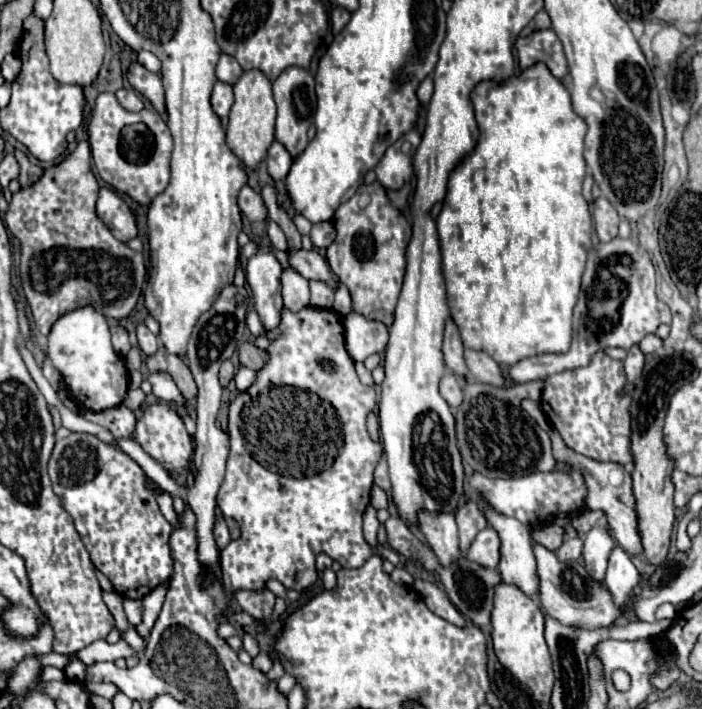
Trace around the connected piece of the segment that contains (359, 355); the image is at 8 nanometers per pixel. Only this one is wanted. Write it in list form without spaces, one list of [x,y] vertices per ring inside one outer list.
[[[350,312],[344,318],[344,330],[348,354],[356,362],[364,362],[374,352],[384,352],[388,344],[388,328],[382,322],[368,320],[356,312]]]

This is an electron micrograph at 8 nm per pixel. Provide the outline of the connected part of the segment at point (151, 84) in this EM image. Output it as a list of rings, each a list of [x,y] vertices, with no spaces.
[[[132,62],[128,72],[126,72],[128,82],[132,84],[132,88],[136,88],[140,94],[144,94],[144,98],[148,98],[154,108],[164,114],[164,88],[162,88],[162,80],[158,74],[148,72],[140,62]]]

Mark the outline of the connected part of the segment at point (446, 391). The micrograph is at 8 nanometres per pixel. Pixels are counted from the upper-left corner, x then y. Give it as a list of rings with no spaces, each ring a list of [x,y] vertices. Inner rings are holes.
[[[444,374],[442,380],[440,380],[440,394],[442,398],[452,406],[452,408],[458,408],[462,404],[462,386],[460,386],[460,380],[454,378],[454,374]]]

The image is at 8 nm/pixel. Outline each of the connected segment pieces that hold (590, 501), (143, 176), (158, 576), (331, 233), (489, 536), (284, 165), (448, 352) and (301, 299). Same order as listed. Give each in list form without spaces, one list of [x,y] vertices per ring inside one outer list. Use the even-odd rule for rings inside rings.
[[[524,400],[522,408],[538,422],[538,426],[542,426],[550,438],[552,438],[552,450],[554,450],[554,458],[560,464],[566,464],[566,468],[570,470],[578,470],[578,474],[582,474],[584,484],[586,484],[586,506],[590,510],[598,508],[606,514],[608,520],[608,530],[612,532],[612,536],[618,540],[618,544],[630,552],[640,556],[642,554],[642,544],[640,544],[640,536],[638,536],[638,520],[636,520],[636,512],[634,512],[634,494],[632,494],[632,478],[630,474],[624,470],[622,464],[614,464],[614,462],[594,462],[592,458],[586,458],[582,454],[574,454],[572,450],[566,450],[566,446],[562,446],[562,438],[558,438],[558,434],[554,434],[554,426],[550,426],[550,422],[546,422],[546,416],[542,414],[540,402],[534,400]]]
[[[104,92],[96,98],[96,106],[92,110],[92,118],[88,124],[88,140],[92,148],[92,158],[98,168],[100,178],[112,186],[114,190],[126,194],[130,200],[140,206],[150,206],[150,202],[168,186],[170,182],[170,154],[172,154],[172,138],[166,122],[156,110],[142,110],[138,114],[122,110],[112,92]],[[144,122],[154,136],[154,146],[146,148],[146,156],[124,156],[120,148],[120,132],[124,126]]]
[[[74,432],[56,442],[48,474],[94,566],[110,578],[118,594],[144,598],[170,578],[174,572],[170,554],[172,526],[162,516],[154,494],[146,488],[146,474],[128,454],[94,434]]]
[[[318,222],[318,224],[314,224],[312,232],[310,232],[310,238],[312,238],[312,244],[316,248],[328,248],[330,242],[334,242],[334,238],[336,238],[334,224],[332,222]]]
[[[486,528],[486,530],[480,530],[472,542],[472,546],[468,548],[466,552],[466,558],[470,558],[470,562],[478,562],[480,566],[486,566],[486,568],[492,568],[496,570],[498,568],[498,562],[500,562],[500,540],[498,540],[498,534],[494,528]]]
[[[272,144],[266,154],[266,166],[268,166],[268,174],[274,180],[282,180],[282,178],[286,178],[288,170],[292,166],[292,156],[282,144]]]
[[[452,318],[446,320],[442,352],[444,352],[444,362],[446,362],[446,366],[448,366],[452,372],[456,372],[458,378],[468,376],[468,368],[466,368],[464,358],[462,358],[462,352],[464,352],[462,340],[460,340],[460,334],[458,334],[458,326],[454,326],[454,320],[452,320]]]
[[[290,266],[284,268],[282,272],[282,298],[284,298],[284,306],[290,308],[292,312],[298,312],[310,302],[308,280]]]

